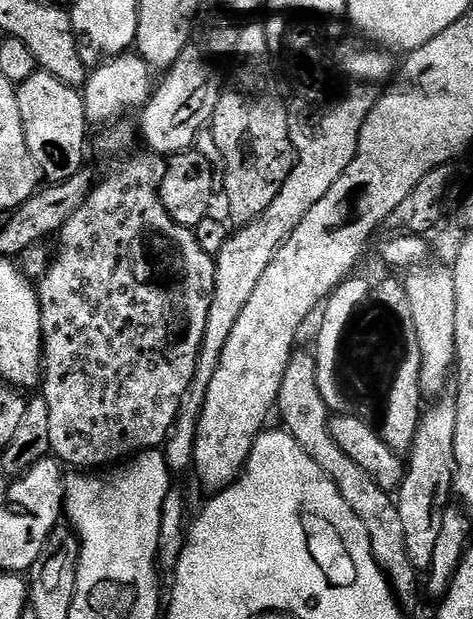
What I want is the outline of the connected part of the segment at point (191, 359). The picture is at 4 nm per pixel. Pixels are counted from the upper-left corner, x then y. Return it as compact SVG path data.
M140 151L134 157L125 157L118 165L109 169L101 182L94 184L88 197L79 208L65 220L59 234L61 242L57 253L52 254L49 270L40 278L37 298L41 304L41 351L43 354L43 396L50 409L51 453L62 466L77 471L93 471L98 467L109 467L114 463L141 453L144 449L164 446L177 423L177 412L181 409L183 395L195 379L195 367L203 343L203 331L207 329L207 311L211 311L211 299L215 295L217 262L199 247L196 232L171 219L161 202L161 174L166 162L156 153Z

